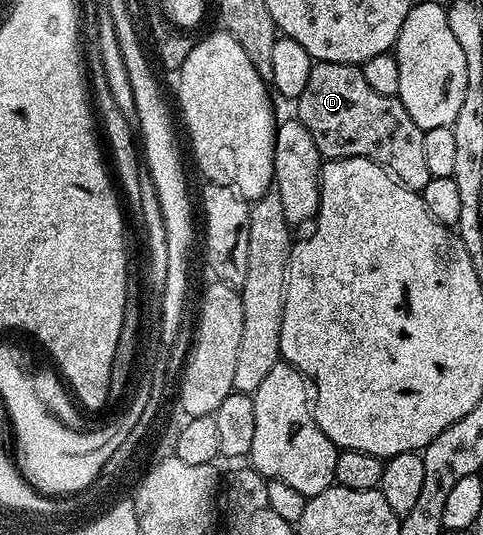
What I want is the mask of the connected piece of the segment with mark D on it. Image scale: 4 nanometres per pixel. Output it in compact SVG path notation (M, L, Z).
M316 62L309 73L304 91L294 105L296 105L294 114L305 125L305 129L313 133L313 141L317 141L317 149L324 160L348 159L349 157L371 159L383 166L386 171L391 172L410 191L421 193L425 185L429 185L432 177L421 145L423 130L415 124L413 117L409 117L405 105L401 105L398 97L376 93L365 81L362 70L358 66L350 63Z

